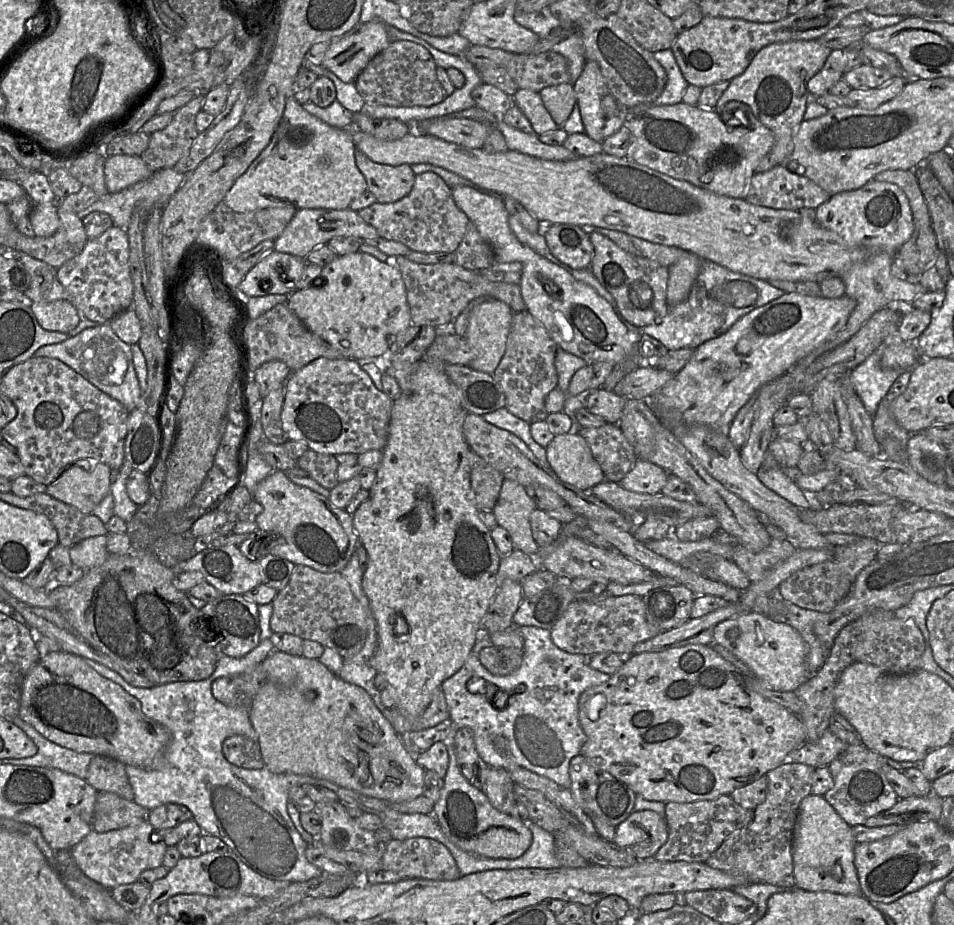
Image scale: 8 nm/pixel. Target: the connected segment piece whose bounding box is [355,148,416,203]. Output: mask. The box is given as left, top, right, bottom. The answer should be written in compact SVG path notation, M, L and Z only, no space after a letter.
M357 148L355 150L355 162L366 179L367 190L376 197L379 203L396 202L408 195L413 188L416 174L409 164L391 166L376 163Z

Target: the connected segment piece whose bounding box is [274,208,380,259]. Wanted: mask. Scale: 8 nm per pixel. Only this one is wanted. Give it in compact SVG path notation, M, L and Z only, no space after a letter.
M322 208L301 209L297 210L283 233L275 240L274 250L305 259L310 252L326 245L331 239L349 236L361 240L367 238L380 238L377 230L366 223L359 216L357 211L350 208L344 210Z

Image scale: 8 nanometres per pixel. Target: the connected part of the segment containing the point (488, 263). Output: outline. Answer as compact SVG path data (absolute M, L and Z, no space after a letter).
M469 223L454 255L455 264L467 270L488 269L495 263L492 247L481 237L472 223Z

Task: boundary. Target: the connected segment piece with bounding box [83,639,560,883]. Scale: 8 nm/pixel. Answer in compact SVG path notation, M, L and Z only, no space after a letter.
M262 639L259 645L243 657L233 658L227 655L220 655L217 666L213 674L204 680L173 682L151 688L134 687L127 683L118 673L99 664L91 659L83 658L84 662L95 670L99 675L120 685L125 691L137 698L141 703L143 713L150 719L166 726L171 732L171 740L168 747L157 759L152 767L140 768L126 766L126 773L132 786L133 801L148 811L166 803L176 803L186 806L192 812L192 818L199 824L202 833L209 833L220 838L241 861L250 867L257 874L277 881L286 883L303 882L320 876L323 871L306 858L305 851L309 844L302 838L296 830L292 819L288 814L287 805L290 801L289 790L295 785L321 785L334 791L339 800L344 805L352 805L361 809L363 812L377 815L382 825L386 827L393 839L404 840L410 837L425 837L434 839L444 844L451 852L460 875L492 870L492 869L517 869L517 868L559 868L560 862L555 855L556 837L534 824L530 819L524 824L532 832L532 843L528 850L515 859L493 859L478 856L466 852L451 842L443 833L437 819L433 814L406 814L393 809L389 803L377 798L372 798L361 794L355 790L339 786L326 779L314 778L308 775L299 774L276 774L262 769L245 769L238 767L227 761L223 752L222 744L230 736L246 736L252 740L257 740L257 734L250 719L250 708L248 707L229 707L215 699L211 691L212 682L220 677L241 674L253 666L262 663L275 647L270 639Z

